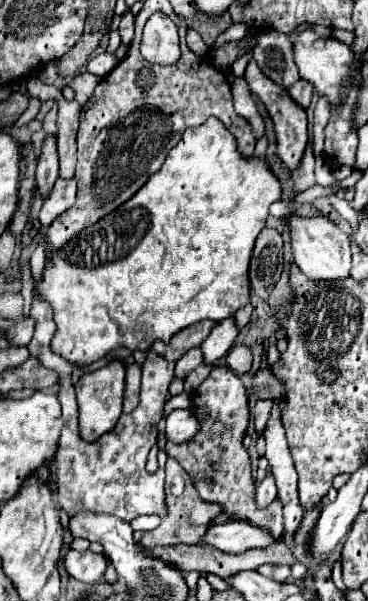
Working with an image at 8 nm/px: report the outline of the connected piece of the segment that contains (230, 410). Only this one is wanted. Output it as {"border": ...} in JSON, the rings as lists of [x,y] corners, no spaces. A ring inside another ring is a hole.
{"border":[[[214,367],[212,373],[204,379],[204,383],[192,393],[192,411],[200,421],[200,431],[198,437],[194,437],[194,441],[188,443],[174,444],[170,441],[166,443],[166,453],[168,457],[176,459],[186,473],[192,475],[194,479],[194,487],[198,491],[198,495],[204,501],[210,503],[220,503],[224,507],[226,513],[234,513],[236,519],[248,519],[254,521],[256,525],[268,527],[274,537],[280,537],[283,534],[283,505],[278,499],[272,501],[266,509],[256,509],[254,505],[254,481],[252,481],[252,469],[250,469],[250,459],[246,449],[242,447],[242,439],[248,427],[248,397],[246,397],[246,387],[242,385],[240,377],[236,377],[230,369],[226,367]]]}

